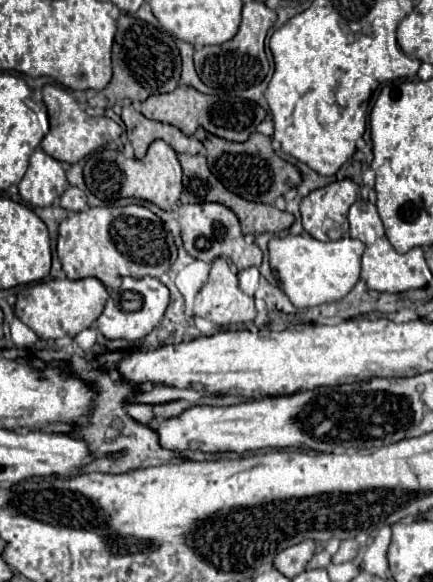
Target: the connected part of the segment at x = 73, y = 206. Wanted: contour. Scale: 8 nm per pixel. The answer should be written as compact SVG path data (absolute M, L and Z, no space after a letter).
M70 187L62 197L60 197L60 205L66 211L82 211L86 209L86 195L78 189L78 187Z

